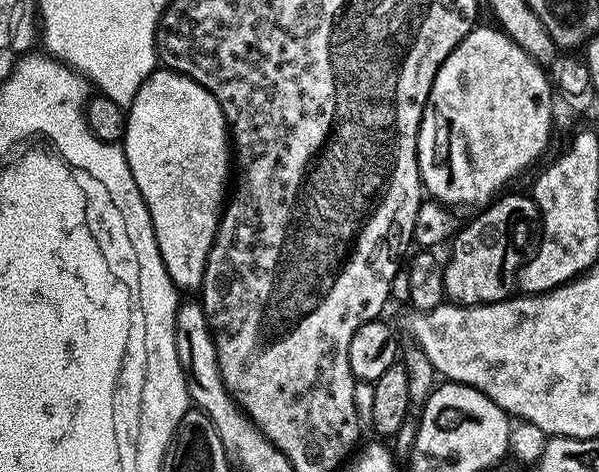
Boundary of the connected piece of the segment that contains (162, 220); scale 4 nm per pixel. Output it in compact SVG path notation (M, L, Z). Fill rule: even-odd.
M157 68L138 88L126 115L122 147L153 220L154 236L166 272L181 291L199 291L204 284L208 253L226 205L224 185L230 182L230 131L222 108L218 100L214 100L214 96L193 78L187 78L176 70Z

